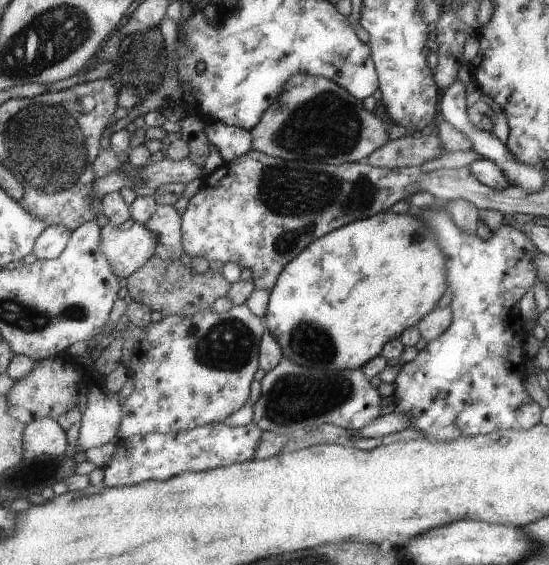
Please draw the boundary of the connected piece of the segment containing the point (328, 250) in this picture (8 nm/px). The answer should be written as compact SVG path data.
M392 210L378 212L364 219L346 224L338 229L332 230L318 239L315 239L303 253L296 257L290 265L282 271L277 285L270 291L265 318L267 329L270 330L278 340L283 355L289 357L293 362L307 368L318 368L321 370L355 370L362 368L368 359L376 357L382 347L391 339L402 335L406 329L416 326L417 323L432 311L438 303L438 299L448 289L447 257L437 242L435 231L420 217L411 214L396 214Z

